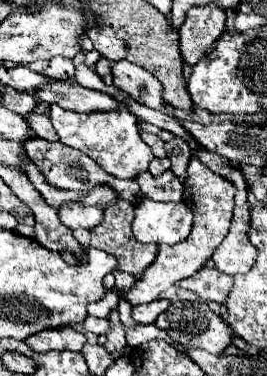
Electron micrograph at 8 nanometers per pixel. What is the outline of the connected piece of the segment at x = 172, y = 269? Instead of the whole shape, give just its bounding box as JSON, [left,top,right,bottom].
[123,157,235,305]

